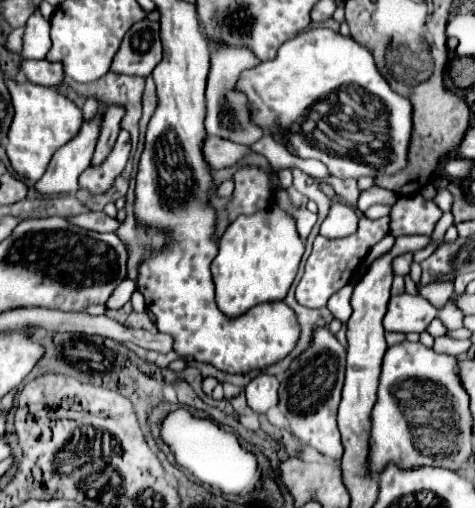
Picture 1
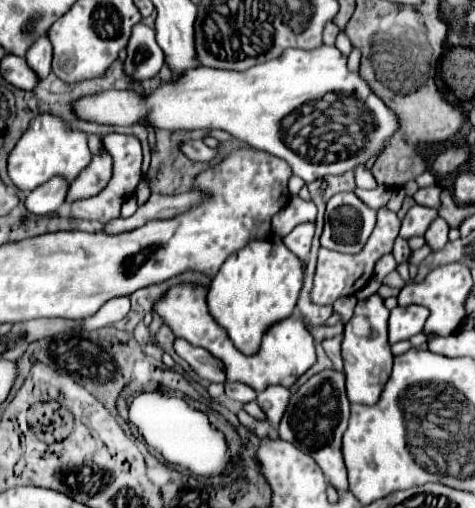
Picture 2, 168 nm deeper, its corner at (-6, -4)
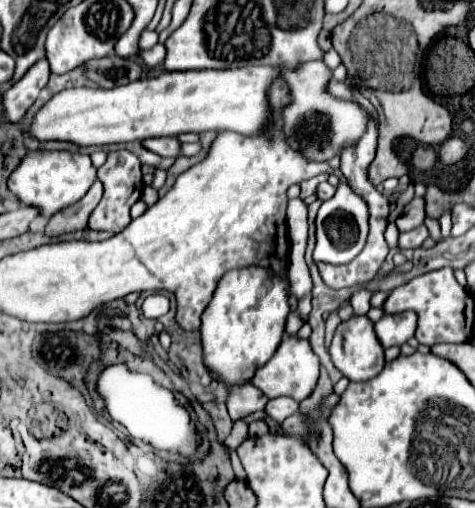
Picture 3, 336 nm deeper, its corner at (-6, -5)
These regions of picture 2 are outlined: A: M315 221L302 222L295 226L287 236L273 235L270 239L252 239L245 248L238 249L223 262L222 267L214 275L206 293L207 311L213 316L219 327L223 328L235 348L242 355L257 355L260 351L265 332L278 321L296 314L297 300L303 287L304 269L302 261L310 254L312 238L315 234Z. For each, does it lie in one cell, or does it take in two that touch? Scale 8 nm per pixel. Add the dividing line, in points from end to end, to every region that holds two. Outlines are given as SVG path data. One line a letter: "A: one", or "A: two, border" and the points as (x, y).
A: two, border (282, 237), (281, 241), (301, 261)

